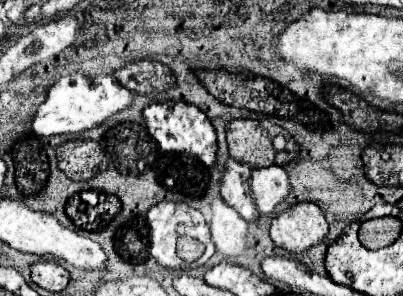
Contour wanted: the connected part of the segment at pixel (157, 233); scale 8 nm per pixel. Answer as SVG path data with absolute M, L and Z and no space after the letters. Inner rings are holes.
M160 202L150 208L146 214L148 234L150 234L150 254L156 258L158 264L168 268L182 268L188 270L190 266L178 258L176 254L176 226L182 222L186 214L194 214L190 206L178 202Z

